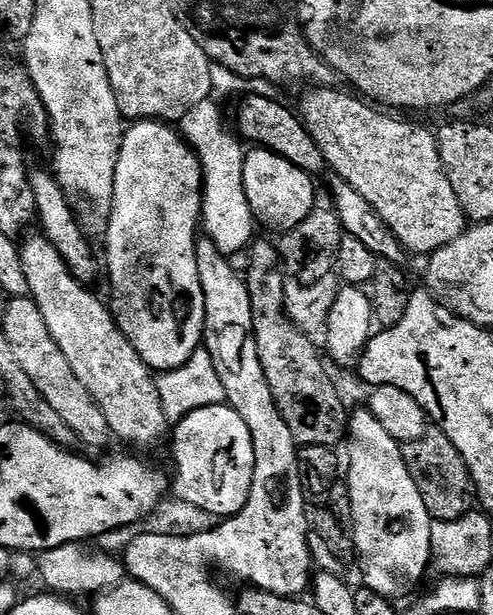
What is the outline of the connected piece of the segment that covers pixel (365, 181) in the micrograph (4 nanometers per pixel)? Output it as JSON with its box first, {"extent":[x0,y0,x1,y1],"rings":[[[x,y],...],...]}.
{"extent":[300,86,468,254],"rings":[[[326,86],[311,87],[314,88],[311,92],[303,94],[300,116],[326,159],[327,169],[334,171],[333,175],[337,179],[350,184],[356,194],[362,195],[375,208],[376,214],[398,237],[407,253],[432,254],[448,246],[448,242],[460,238],[468,227],[466,212],[460,206],[460,198],[456,198],[456,190],[452,190],[452,182],[448,182],[448,174],[440,158],[437,135],[418,124],[397,120],[394,117],[397,115],[387,114],[357,95],[349,96],[346,92],[322,87]]]}

